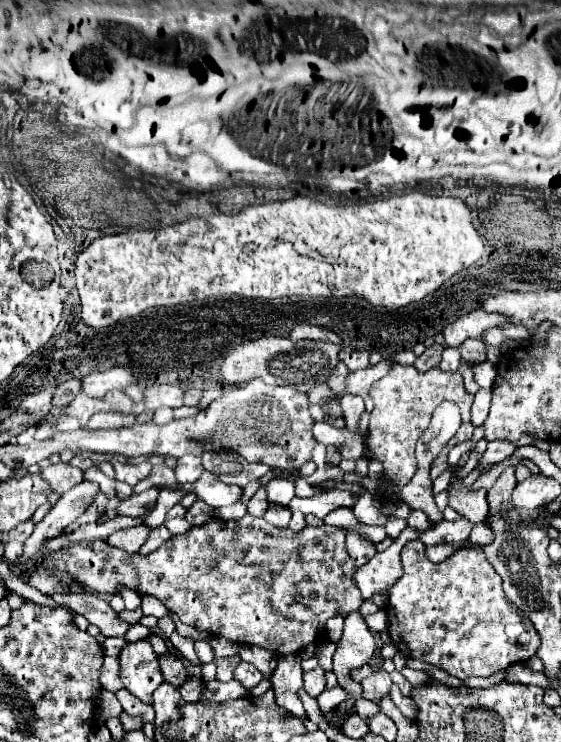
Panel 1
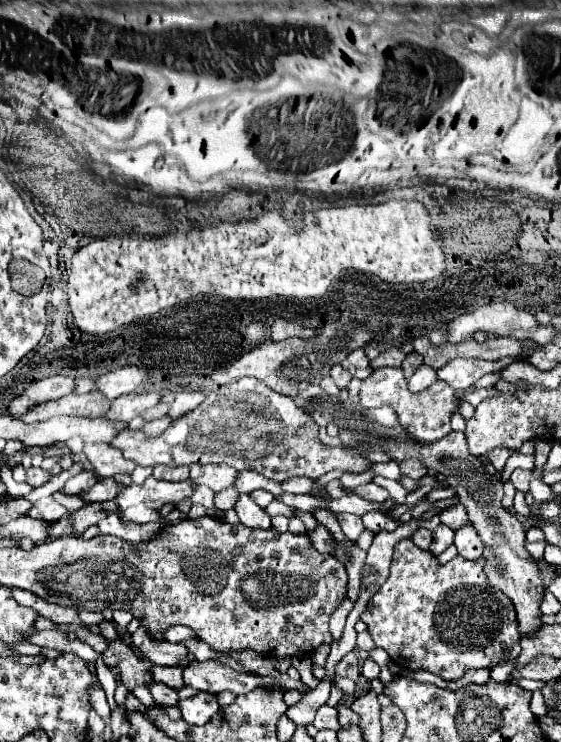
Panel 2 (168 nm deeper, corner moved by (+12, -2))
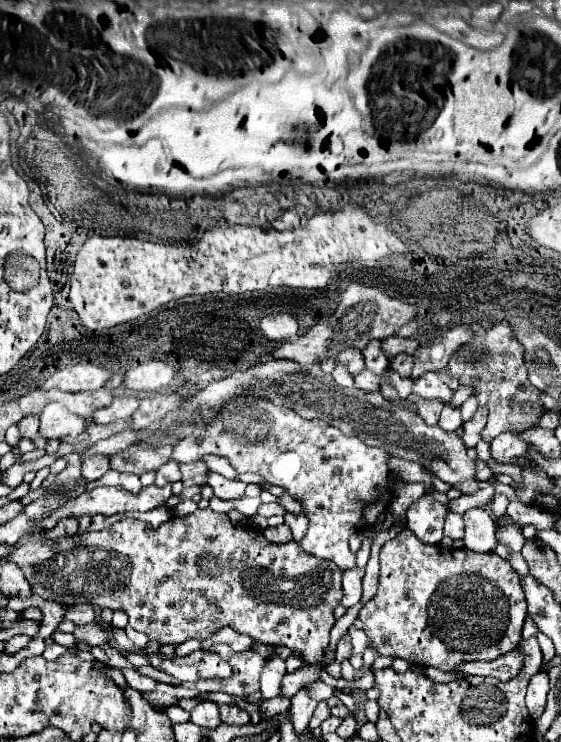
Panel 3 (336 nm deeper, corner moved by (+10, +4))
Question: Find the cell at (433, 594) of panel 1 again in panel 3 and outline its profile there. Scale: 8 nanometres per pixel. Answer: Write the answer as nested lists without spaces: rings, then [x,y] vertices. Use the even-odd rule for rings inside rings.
[[[410,529],[398,533],[380,551],[380,577],[376,595],[358,615],[368,635],[368,647],[386,657],[400,657],[418,667],[452,671],[462,661],[494,661],[518,647],[526,617],[518,573],[494,551],[474,553],[466,549],[444,549],[422,543]]]

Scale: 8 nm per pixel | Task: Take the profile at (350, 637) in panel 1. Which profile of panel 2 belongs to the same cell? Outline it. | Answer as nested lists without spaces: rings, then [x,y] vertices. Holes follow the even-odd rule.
[[[344,599],[342,605],[336,609],[336,613],[332,613],[332,617],[330,617],[330,633],[332,633],[334,641],[340,641],[344,625],[346,625],[346,617],[352,611],[352,607],[354,607],[354,603],[350,599]]]

